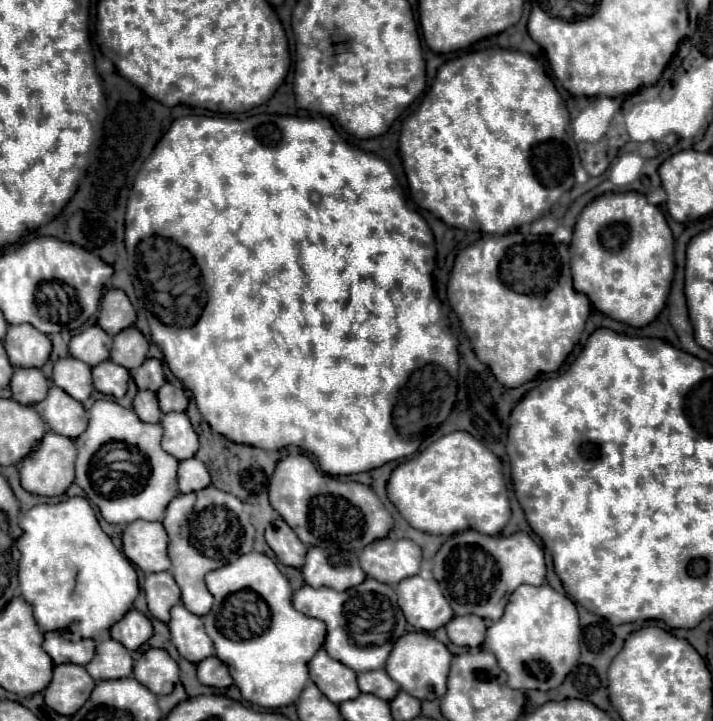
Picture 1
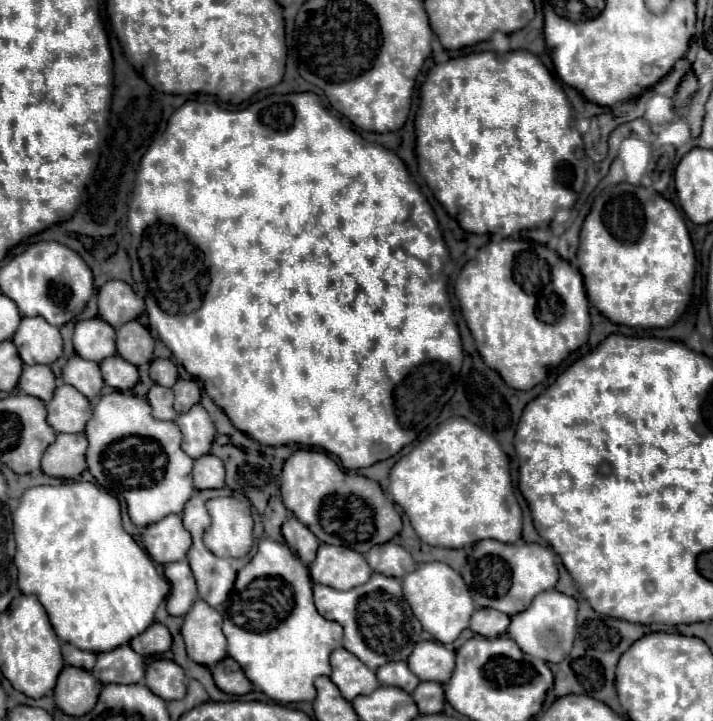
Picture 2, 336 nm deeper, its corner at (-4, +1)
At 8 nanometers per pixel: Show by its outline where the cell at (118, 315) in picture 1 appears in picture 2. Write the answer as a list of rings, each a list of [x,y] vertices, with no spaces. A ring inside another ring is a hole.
[[[110,280],[98,290],[98,308],[98,316],[118,330],[122,324],[142,314],[144,300],[140,300],[126,282]]]

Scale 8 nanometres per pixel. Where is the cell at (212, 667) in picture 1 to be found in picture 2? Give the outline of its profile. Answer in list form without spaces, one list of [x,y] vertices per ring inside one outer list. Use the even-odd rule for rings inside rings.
[[[224,658],[220,660],[218,664],[214,664],[210,668],[212,672],[212,678],[216,682],[216,686],[226,692],[226,694],[236,694],[236,696],[242,696],[246,692],[252,690],[252,684],[250,680],[244,676],[244,672],[240,670],[238,662],[232,660],[232,658]]]

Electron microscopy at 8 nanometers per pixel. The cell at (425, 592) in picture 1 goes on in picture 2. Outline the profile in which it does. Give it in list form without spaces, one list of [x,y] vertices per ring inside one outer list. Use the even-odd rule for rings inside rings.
[[[428,562],[414,572],[406,574],[402,580],[406,602],[410,604],[414,616],[418,616],[422,628],[438,642],[450,644],[458,634],[468,626],[468,620],[474,612],[474,602],[462,580],[462,576],[442,562]]]

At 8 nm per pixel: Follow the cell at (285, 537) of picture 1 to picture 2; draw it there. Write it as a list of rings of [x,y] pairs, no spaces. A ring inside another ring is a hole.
[[[294,516],[282,524],[282,536],[284,536],[286,544],[290,546],[290,550],[296,552],[304,564],[310,564],[314,560],[316,550],[320,546],[318,538]]]

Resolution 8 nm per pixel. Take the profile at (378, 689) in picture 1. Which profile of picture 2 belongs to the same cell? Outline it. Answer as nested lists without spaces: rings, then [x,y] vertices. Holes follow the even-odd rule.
[[[390,662],[384,664],[382,668],[376,670],[378,682],[384,686],[394,686],[394,688],[402,688],[404,692],[412,692],[420,680],[410,672],[406,662]]]

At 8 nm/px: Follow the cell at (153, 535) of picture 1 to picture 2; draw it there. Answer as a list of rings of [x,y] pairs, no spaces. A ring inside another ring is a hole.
[[[170,514],[168,518],[162,518],[160,522],[144,528],[142,544],[154,562],[170,564],[186,558],[192,538],[190,532],[186,532],[182,526],[180,516]]]

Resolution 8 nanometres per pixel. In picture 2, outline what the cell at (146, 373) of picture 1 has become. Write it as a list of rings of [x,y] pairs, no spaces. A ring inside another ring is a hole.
[[[156,358],[152,364],[150,364],[150,378],[154,384],[160,384],[160,386],[174,386],[176,378],[178,378],[178,372],[176,372],[176,364],[172,360],[162,360],[162,358]]]

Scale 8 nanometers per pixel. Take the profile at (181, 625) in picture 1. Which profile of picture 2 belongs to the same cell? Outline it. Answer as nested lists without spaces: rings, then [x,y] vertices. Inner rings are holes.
[[[196,600],[184,616],[182,636],[186,642],[188,658],[214,666],[226,656],[226,638],[222,634],[222,616],[204,600]]]

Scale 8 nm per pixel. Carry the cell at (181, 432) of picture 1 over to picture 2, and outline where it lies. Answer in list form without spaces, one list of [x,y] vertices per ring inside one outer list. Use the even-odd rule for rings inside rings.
[[[196,404],[188,412],[180,414],[174,422],[182,430],[182,436],[184,436],[182,450],[190,458],[208,454],[208,450],[212,446],[212,438],[214,438],[214,424],[212,424],[208,412],[200,404]]]

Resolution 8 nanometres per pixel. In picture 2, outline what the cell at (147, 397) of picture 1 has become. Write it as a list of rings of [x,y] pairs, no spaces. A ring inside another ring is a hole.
[[[154,384],[148,392],[148,402],[154,410],[154,418],[158,420],[174,420],[178,416],[178,412],[174,410],[174,394],[170,388],[162,388],[158,384]]]

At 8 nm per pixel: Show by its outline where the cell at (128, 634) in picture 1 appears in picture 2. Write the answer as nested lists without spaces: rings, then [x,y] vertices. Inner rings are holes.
[[[154,622],[146,632],[138,634],[134,640],[130,640],[130,646],[134,652],[142,656],[152,656],[152,654],[162,654],[172,646],[172,636],[164,624]]]

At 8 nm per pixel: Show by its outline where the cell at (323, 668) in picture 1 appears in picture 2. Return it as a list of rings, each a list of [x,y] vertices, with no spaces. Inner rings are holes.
[[[338,648],[330,656],[332,676],[330,680],[338,686],[346,700],[354,700],[354,696],[366,696],[378,688],[378,680],[374,670],[362,664],[354,654],[344,648]]]

